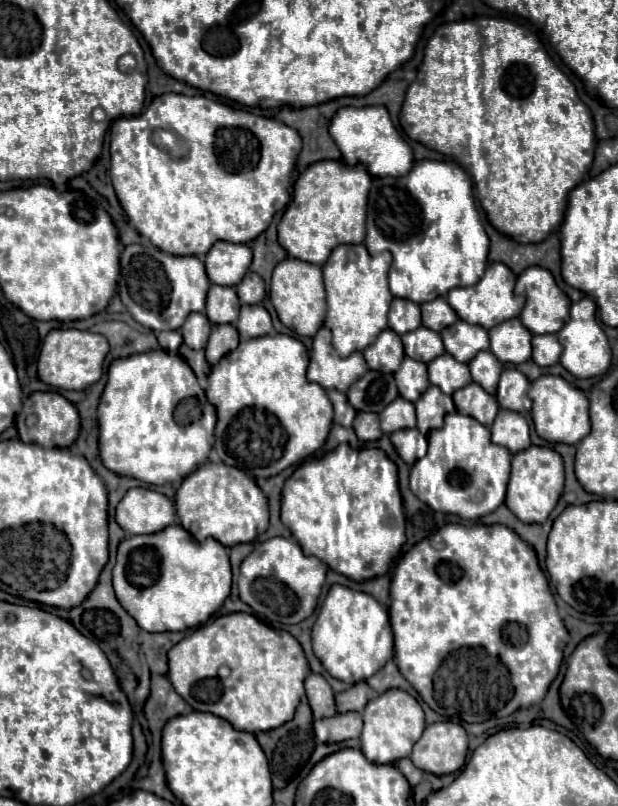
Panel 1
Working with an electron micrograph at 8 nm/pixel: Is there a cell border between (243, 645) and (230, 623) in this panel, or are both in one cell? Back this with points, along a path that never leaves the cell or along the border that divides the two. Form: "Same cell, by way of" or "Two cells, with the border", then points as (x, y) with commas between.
Same cell, by way of (247, 645)

